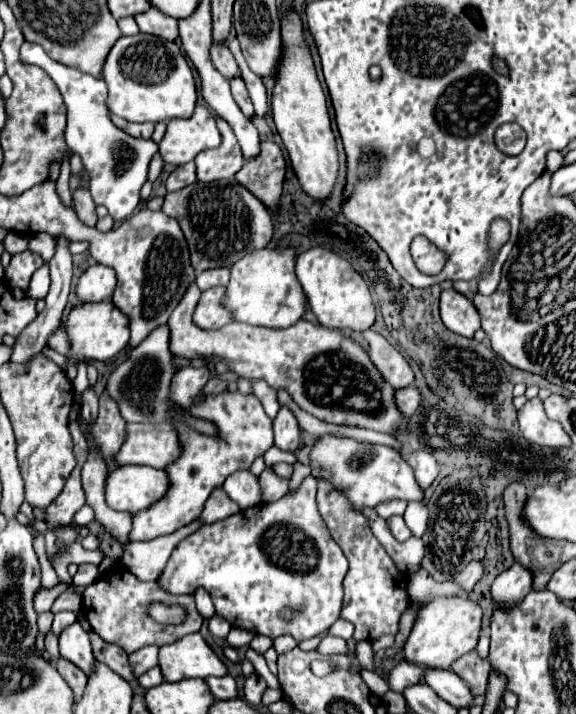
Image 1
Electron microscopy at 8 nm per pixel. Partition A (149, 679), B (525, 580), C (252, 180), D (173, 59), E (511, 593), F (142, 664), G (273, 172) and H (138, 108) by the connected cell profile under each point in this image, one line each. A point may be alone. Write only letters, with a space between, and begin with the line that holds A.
A
B E
C G
D H
F

